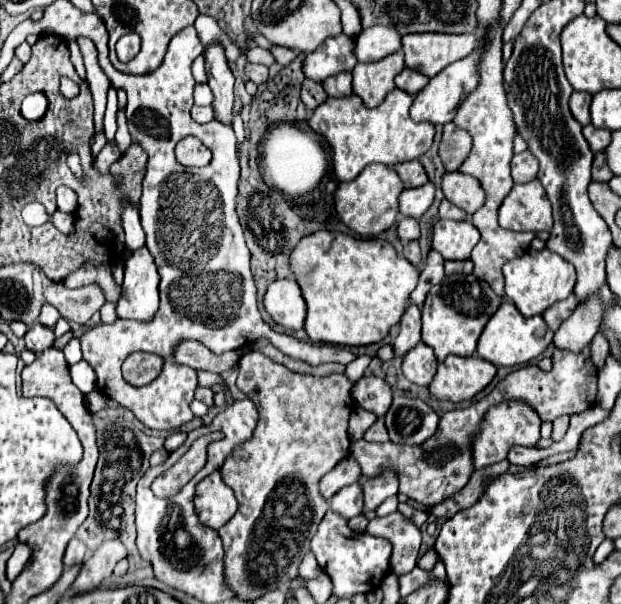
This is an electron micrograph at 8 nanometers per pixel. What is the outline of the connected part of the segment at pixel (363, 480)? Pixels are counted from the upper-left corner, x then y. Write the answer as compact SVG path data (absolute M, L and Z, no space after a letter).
M384 469L384 473L380 473L380 477L364 477L364 475L360 475L358 483L362 485L362 493L364 493L362 515L366 515L368 511L374 511L384 499L398 493L396 473L392 473L392 469Z

